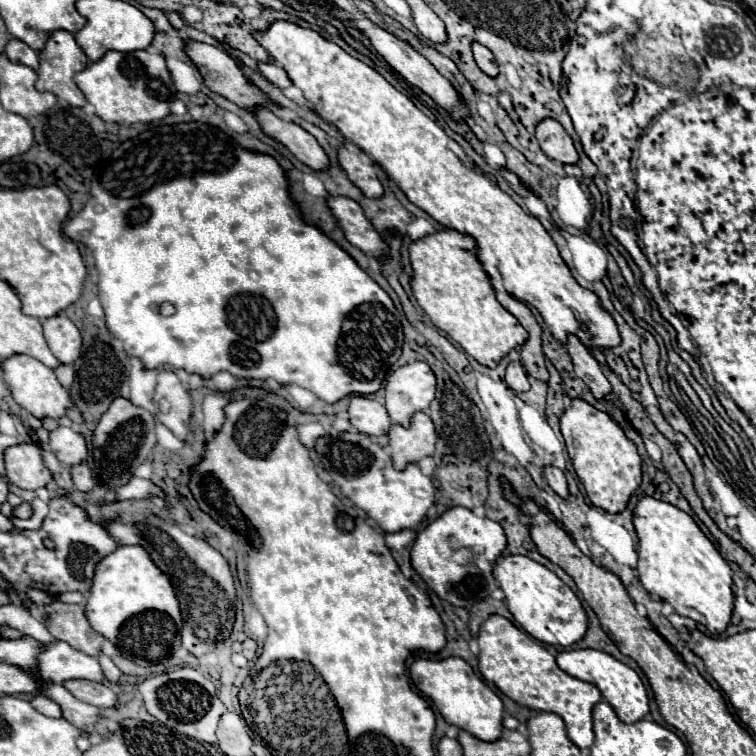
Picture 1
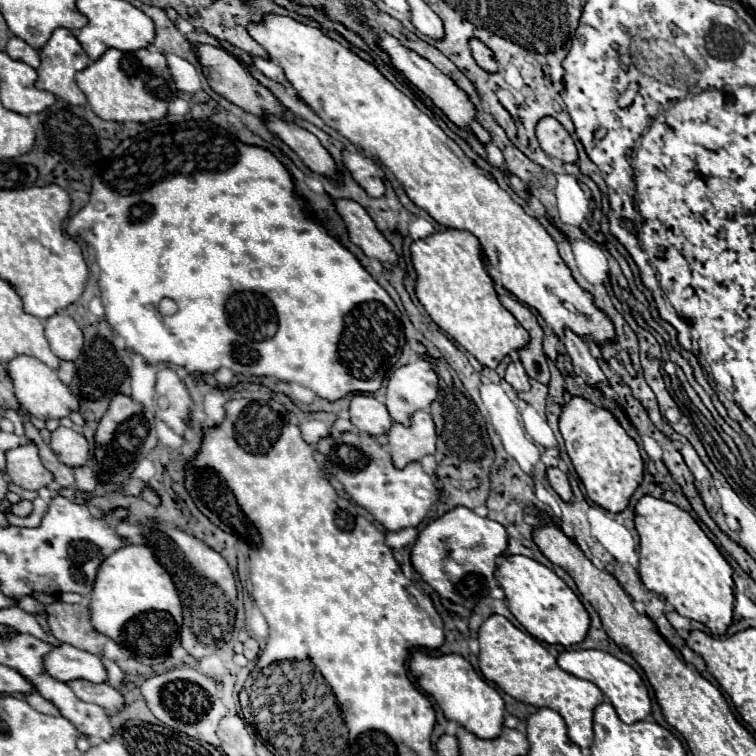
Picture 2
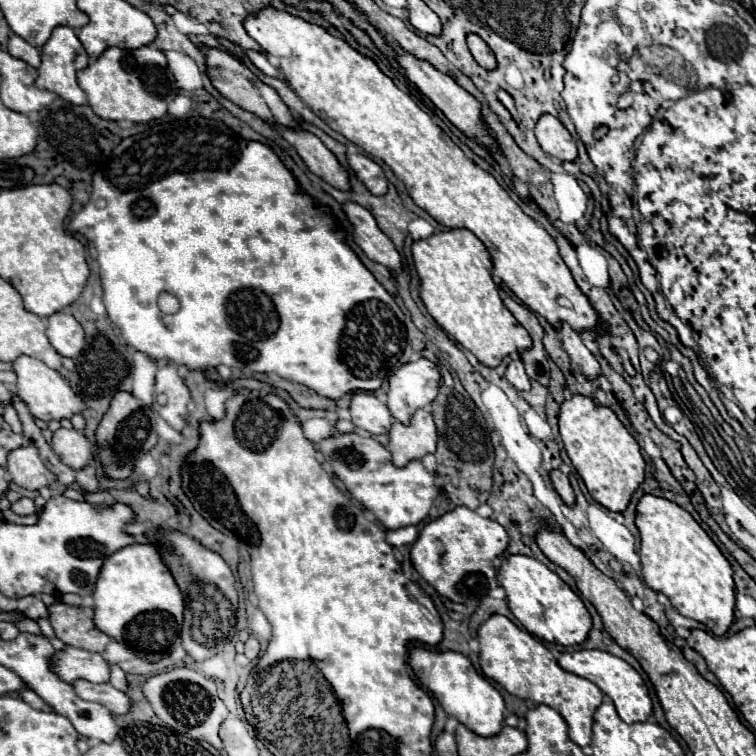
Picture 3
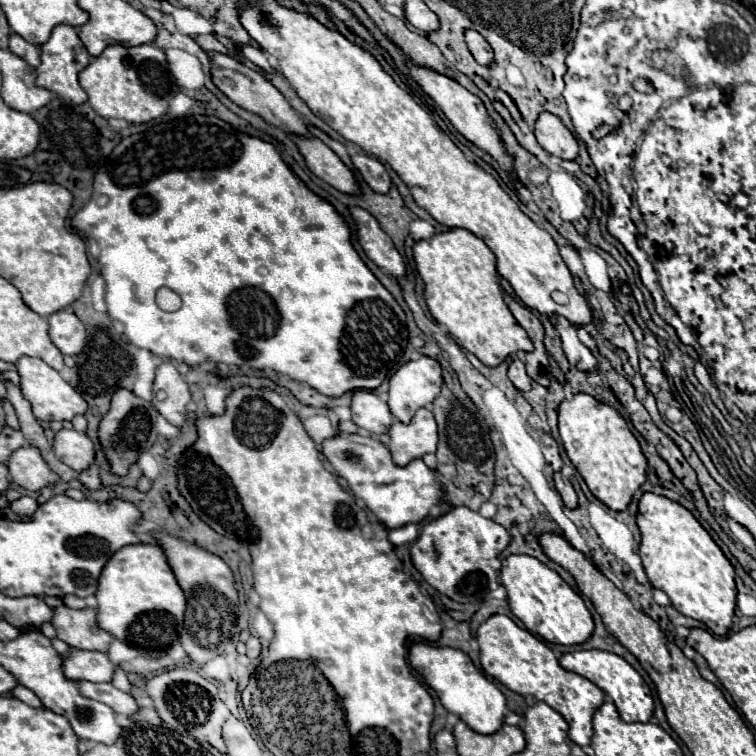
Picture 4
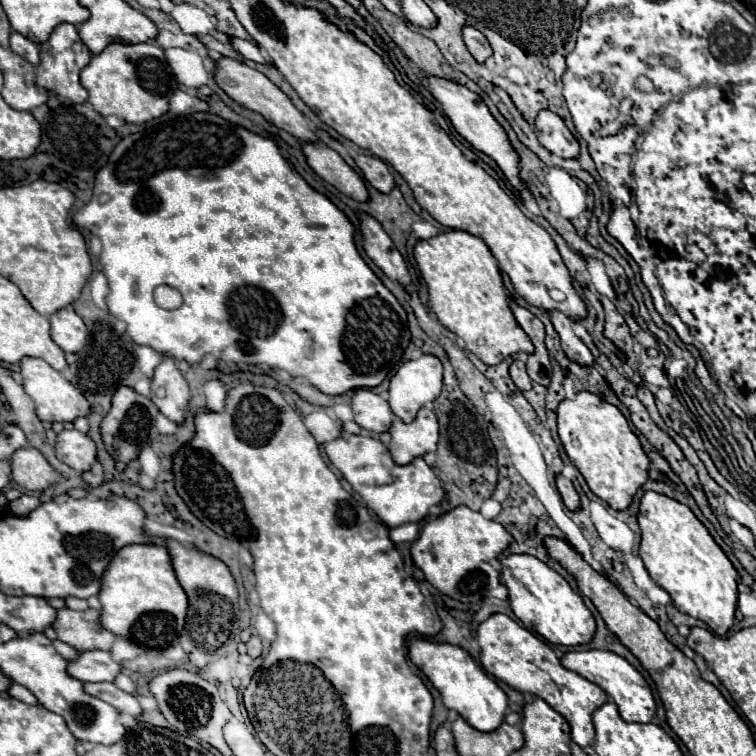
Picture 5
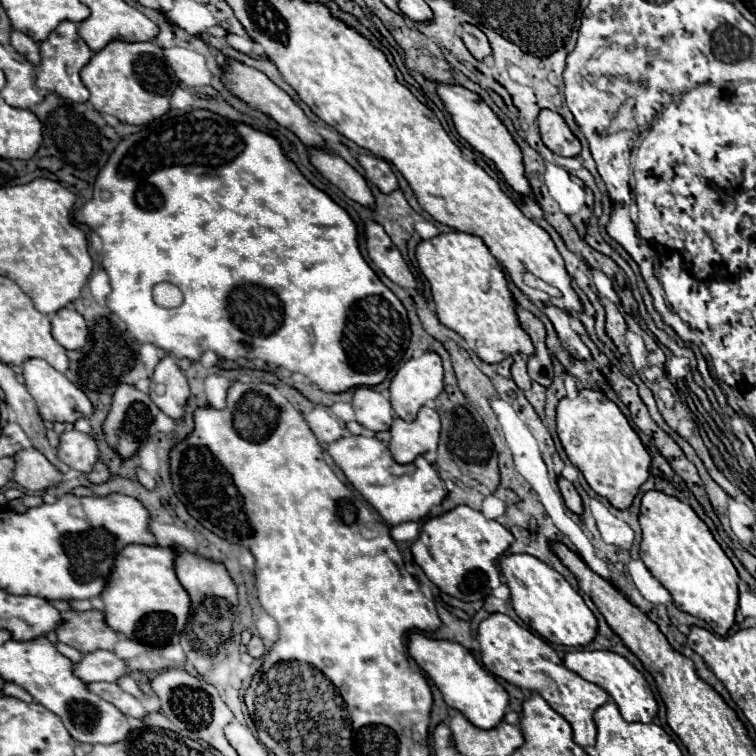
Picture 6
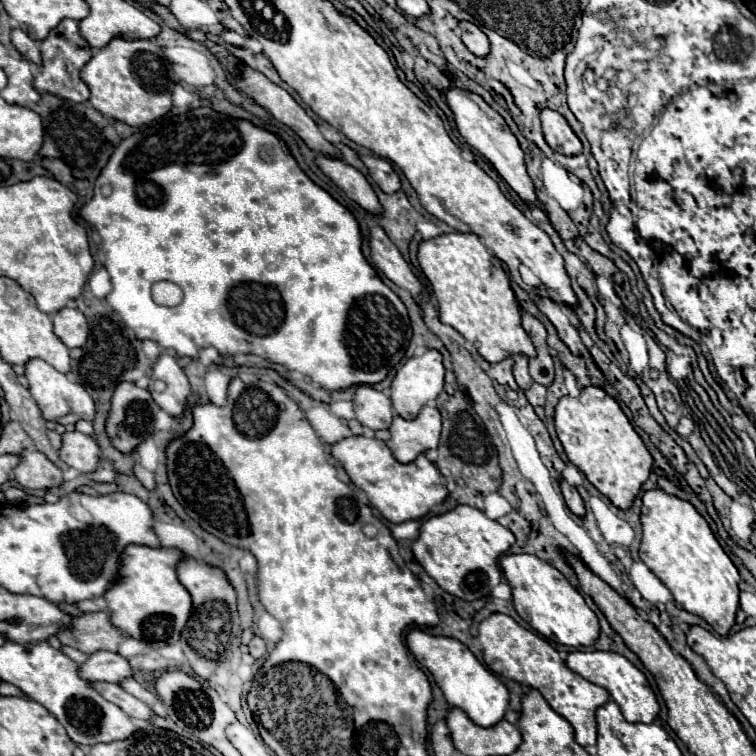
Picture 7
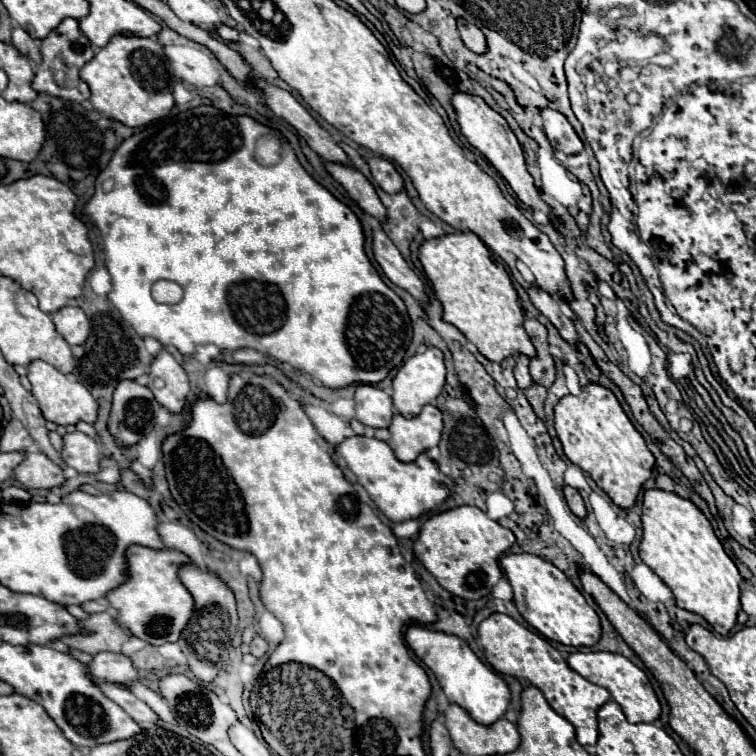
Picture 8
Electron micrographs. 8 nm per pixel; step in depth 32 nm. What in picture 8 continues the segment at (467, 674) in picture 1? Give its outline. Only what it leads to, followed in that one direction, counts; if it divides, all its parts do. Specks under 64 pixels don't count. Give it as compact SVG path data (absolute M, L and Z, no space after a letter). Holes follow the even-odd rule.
M414 624L406 632L406 642L412 648L412 652L434 672L450 704L462 706L472 716L472 720L476 720L482 726L490 726L504 716L510 702L508 686L492 668L480 662L480 658L470 650L470 646L464 640L452 634L432 632L426 626Z

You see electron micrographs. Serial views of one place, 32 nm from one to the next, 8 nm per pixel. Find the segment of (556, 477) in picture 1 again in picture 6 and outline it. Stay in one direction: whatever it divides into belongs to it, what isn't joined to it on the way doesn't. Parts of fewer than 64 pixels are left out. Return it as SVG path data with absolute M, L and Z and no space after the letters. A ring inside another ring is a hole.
M560 476L560 478L558 478L558 488L560 488L560 492L562 492L562 498L564 498L568 510L580 514L580 512L582 512L582 500L580 500L576 488L572 486L572 482L568 482L566 478Z

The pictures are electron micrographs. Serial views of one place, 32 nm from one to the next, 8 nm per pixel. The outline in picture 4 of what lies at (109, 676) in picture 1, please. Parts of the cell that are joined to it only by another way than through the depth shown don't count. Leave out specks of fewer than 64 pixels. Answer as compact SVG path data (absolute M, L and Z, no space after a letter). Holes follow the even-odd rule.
M117 668L111 683L118 689L129 693L132 689L132 684L127 678L127 674L121 669Z

